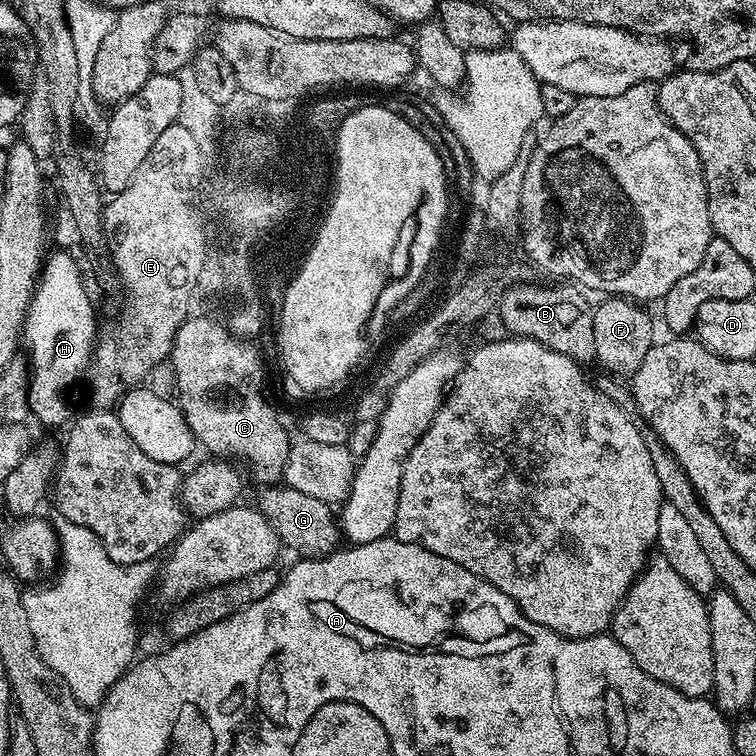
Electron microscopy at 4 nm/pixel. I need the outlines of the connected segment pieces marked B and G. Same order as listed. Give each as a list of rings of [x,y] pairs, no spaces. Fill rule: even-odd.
[[[528,282],[509,287],[498,303],[500,320],[504,323],[505,330],[508,331],[505,333],[537,340],[542,346],[558,354],[566,354],[577,362],[595,361],[592,308],[589,305],[579,304],[572,297],[567,283],[557,284],[560,284],[557,288],[531,288],[531,283]]]
[[[264,486],[259,491],[260,497],[254,500],[255,507],[260,509],[270,526],[274,526],[285,549],[293,548],[297,552],[295,555],[300,558],[315,558],[329,556],[341,547],[342,529],[333,505],[287,486]]]

